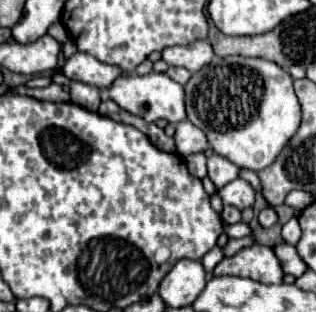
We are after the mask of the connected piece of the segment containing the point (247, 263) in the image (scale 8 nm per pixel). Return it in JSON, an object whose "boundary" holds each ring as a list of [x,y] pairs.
{"boundary":[[[254,243],[252,247],[244,247],[232,257],[224,257],[212,271],[212,275],[236,275],[248,277],[258,283],[282,283],[282,269],[278,267],[278,259],[270,247]]]}

